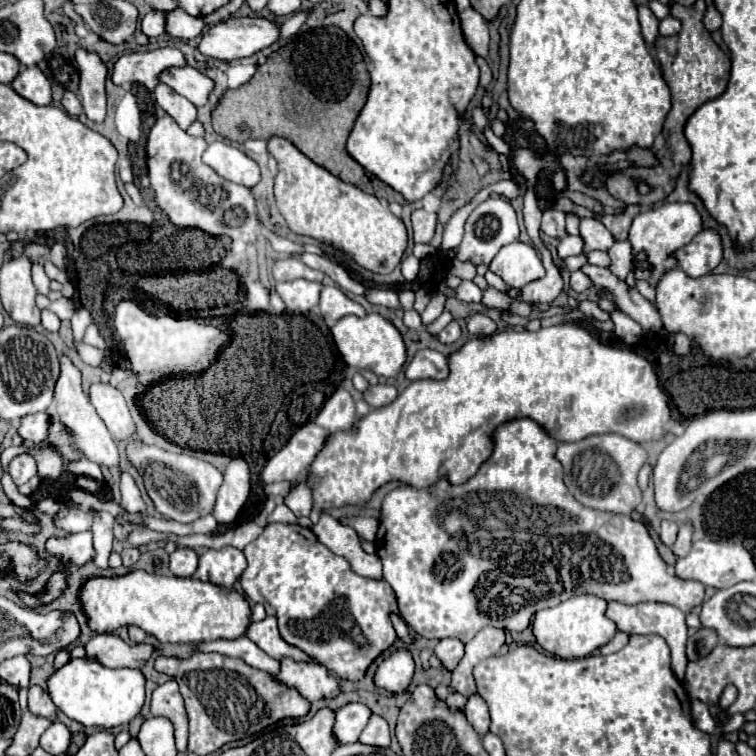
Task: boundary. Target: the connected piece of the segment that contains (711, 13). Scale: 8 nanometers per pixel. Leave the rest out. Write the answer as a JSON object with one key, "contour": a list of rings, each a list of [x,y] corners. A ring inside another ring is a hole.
{"contour":[[[709,6],[709,8],[707,8],[707,14],[705,14],[705,18],[703,18],[703,24],[705,24],[705,28],[707,28],[709,32],[715,32],[715,30],[721,28],[721,14],[717,12],[715,6]]]}

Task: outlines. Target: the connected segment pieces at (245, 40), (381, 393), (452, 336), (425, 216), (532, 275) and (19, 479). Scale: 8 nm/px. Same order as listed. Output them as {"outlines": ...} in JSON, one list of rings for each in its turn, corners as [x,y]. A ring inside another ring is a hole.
{"outlines":[[[[229,18],[211,26],[199,42],[199,52],[217,60],[247,58],[279,40],[279,26],[269,18]]],[[[377,384],[377,386],[369,386],[365,392],[363,392],[363,400],[371,406],[371,408],[381,408],[381,406],[387,406],[395,400],[397,396],[397,390],[393,386],[387,386],[387,384]]],[[[453,320],[453,322],[449,322],[441,332],[439,332],[439,342],[441,344],[453,344],[457,338],[461,336],[461,328],[459,328],[459,324]]],[[[415,210],[411,214],[411,222],[413,222],[413,240],[415,242],[431,242],[433,234],[435,234],[437,214],[427,212],[427,210]]],[[[511,242],[503,246],[491,260],[489,268],[503,278],[503,282],[515,290],[545,276],[545,268],[537,250],[523,242]]],[[[29,452],[17,456],[11,460],[9,464],[9,474],[11,478],[15,480],[15,484],[25,484],[29,482],[35,474],[37,474],[37,462],[35,462],[35,456],[31,456]]]]}

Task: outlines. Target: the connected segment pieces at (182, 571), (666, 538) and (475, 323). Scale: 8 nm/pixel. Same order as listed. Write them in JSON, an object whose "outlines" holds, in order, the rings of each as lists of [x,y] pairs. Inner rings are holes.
{"outlines":[[[[177,548],[169,554],[169,570],[175,576],[187,578],[197,570],[197,554],[191,548]]],[[[663,520],[661,522],[661,532],[659,532],[659,538],[665,542],[665,546],[671,546],[677,538],[677,530],[679,526],[675,522],[669,522],[669,520]]],[[[473,314],[467,320],[467,330],[469,330],[471,336],[489,336],[489,334],[493,334],[497,330],[497,326],[485,314]]]]}

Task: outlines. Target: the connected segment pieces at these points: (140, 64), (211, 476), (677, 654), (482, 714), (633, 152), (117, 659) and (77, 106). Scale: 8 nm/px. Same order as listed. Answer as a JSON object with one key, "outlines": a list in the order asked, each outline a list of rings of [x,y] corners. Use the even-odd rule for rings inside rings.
{"outlines":[[[[157,48],[147,52],[123,54],[113,64],[113,82],[117,86],[139,82],[147,88],[153,88],[159,80],[157,76],[171,66],[185,66],[185,58],[177,48]]],[[[129,440],[125,454],[127,454],[129,464],[137,468],[139,474],[143,472],[147,494],[153,500],[155,510],[159,514],[175,522],[195,522],[197,518],[211,514],[211,502],[215,502],[217,492],[223,482],[223,474],[215,466],[193,456],[171,454],[157,446],[143,444],[139,440]],[[195,486],[197,486],[197,492],[195,492]]],[[[609,602],[609,610],[605,612],[609,620],[615,622],[617,630],[627,632],[627,634],[659,634],[665,638],[665,642],[671,648],[671,670],[677,680],[683,680],[685,666],[687,666],[687,656],[685,656],[685,642],[687,642],[687,624],[685,624],[685,614],[677,610],[675,606],[669,604],[659,604],[659,602],[647,602],[639,606],[627,606],[619,602]]],[[[471,694],[467,698],[467,706],[465,706],[465,716],[467,720],[471,722],[471,726],[483,736],[489,732],[489,708],[487,708],[487,702],[479,696],[479,694]]],[[[631,148],[627,152],[627,158],[631,162],[635,162],[637,166],[653,166],[653,164],[657,164],[655,154],[651,150],[643,150],[643,148]]],[[[97,634],[85,644],[87,656],[99,658],[103,666],[109,668],[141,668],[151,656],[151,644],[127,644],[113,634]]],[[[65,92],[63,94],[63,100],[61,100],[61,104],[63,104],[63,108],[71,114],[71,116],[79,116],[81,112],[83,112],[83,108],[81,108],[81,102],[79,102],[79,98],[73,94],[73,92]]]]}

